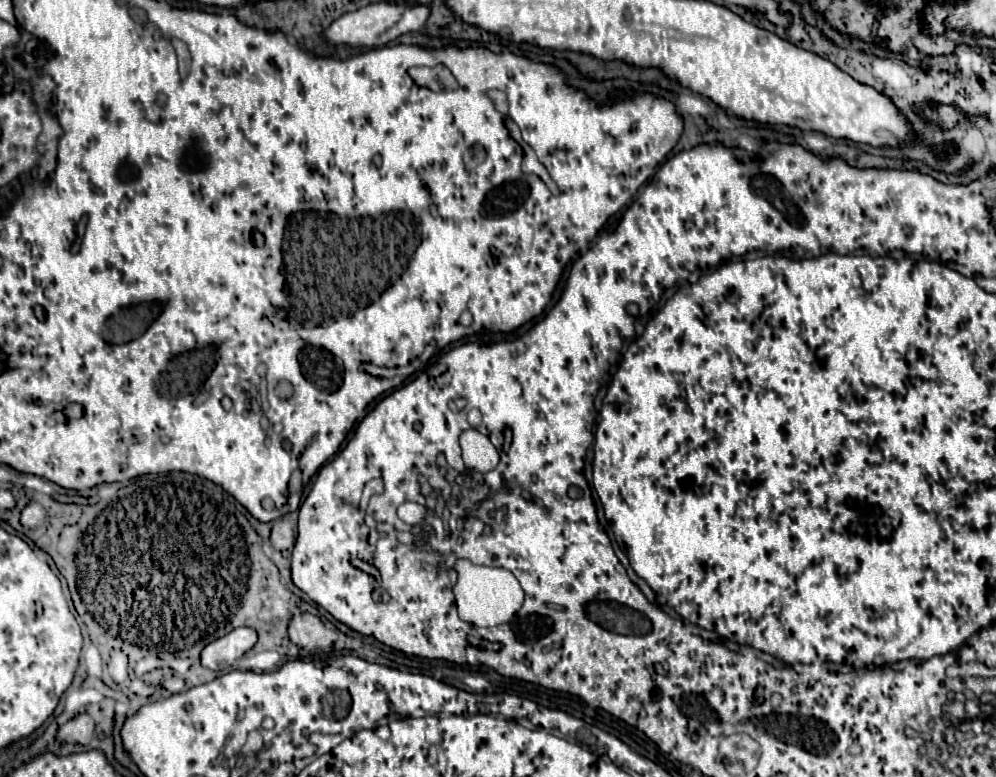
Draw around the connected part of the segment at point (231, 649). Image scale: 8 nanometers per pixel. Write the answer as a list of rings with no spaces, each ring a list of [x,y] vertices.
[[[246,626],[236,628],[202,650],[202,664],[210,670],[224,670],[232,666],[238,658],[242,658],[248,650],[252,650],[256,640],[258,640],[256,630]]]

